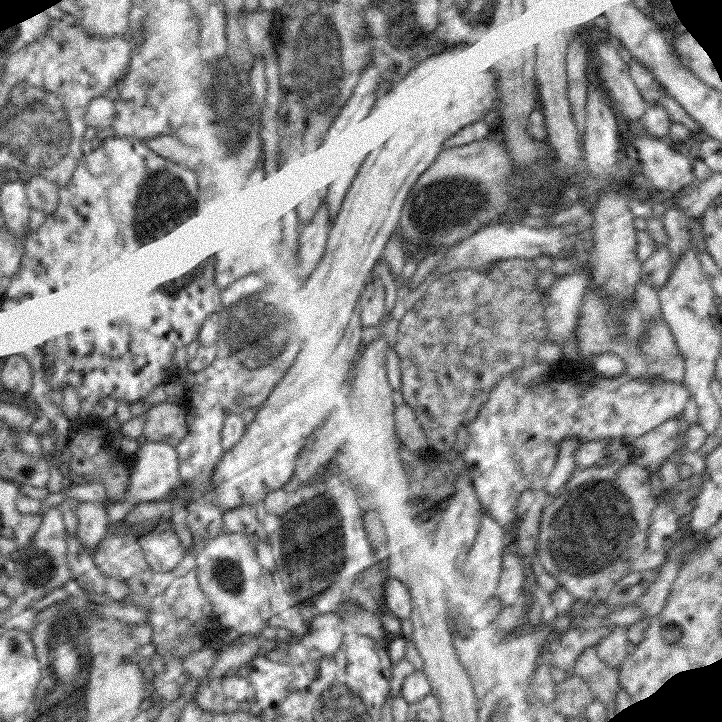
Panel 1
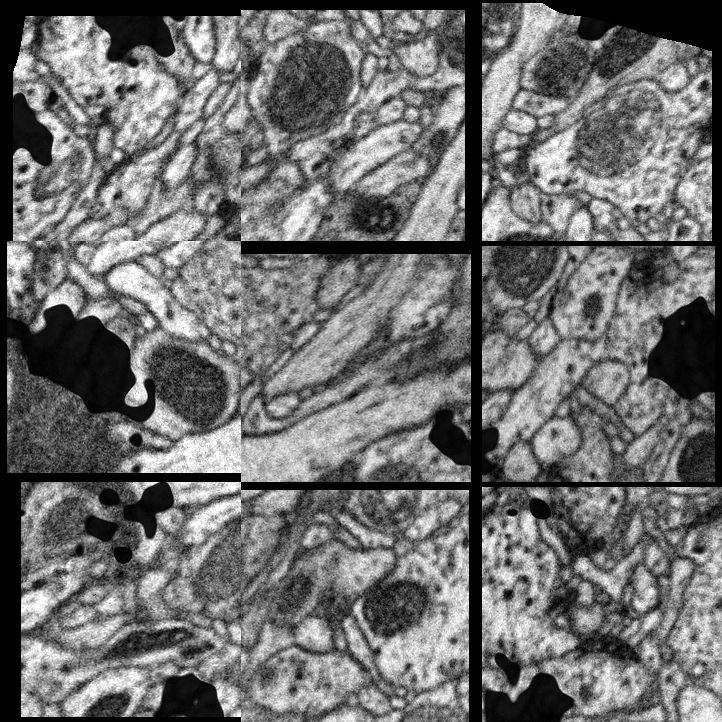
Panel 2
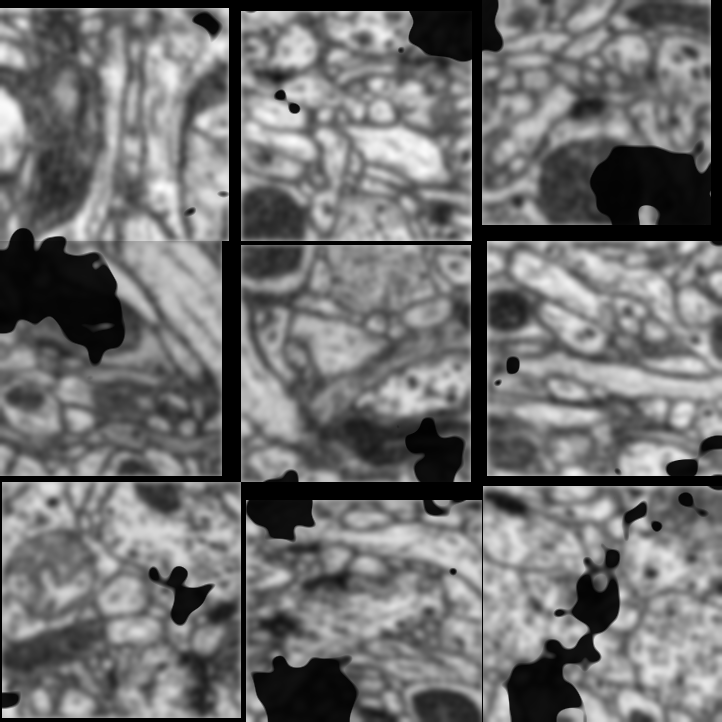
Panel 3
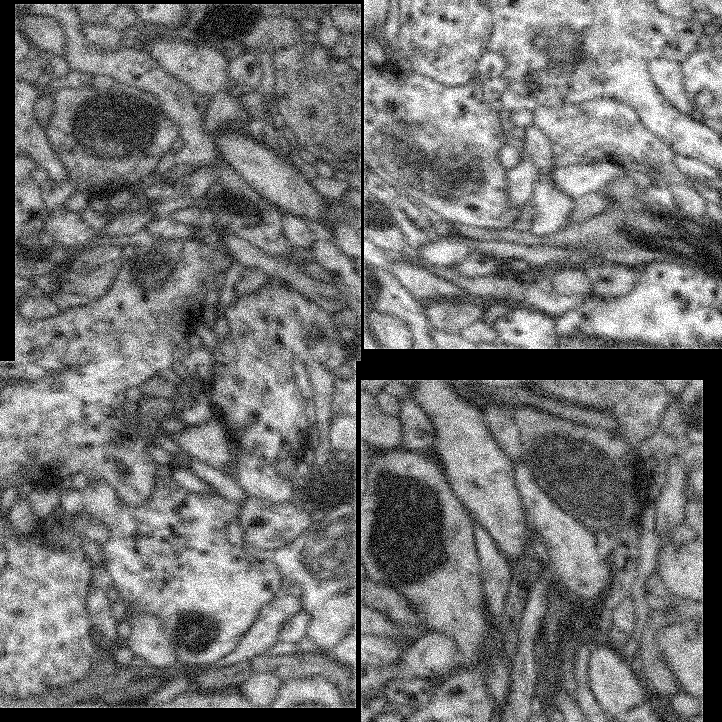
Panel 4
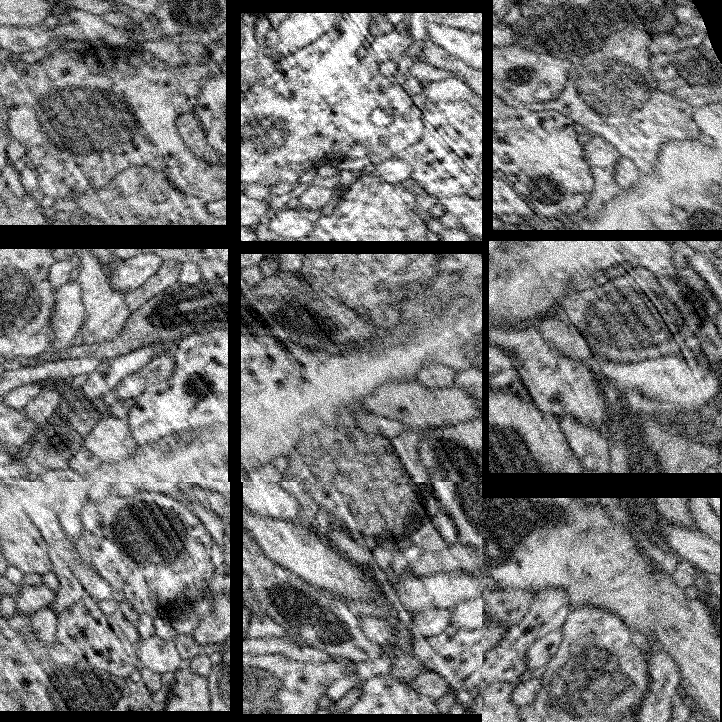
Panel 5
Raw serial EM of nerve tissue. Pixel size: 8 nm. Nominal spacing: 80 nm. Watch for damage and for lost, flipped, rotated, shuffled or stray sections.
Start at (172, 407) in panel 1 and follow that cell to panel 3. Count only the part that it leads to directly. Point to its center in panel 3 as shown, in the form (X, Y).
(336, 554)

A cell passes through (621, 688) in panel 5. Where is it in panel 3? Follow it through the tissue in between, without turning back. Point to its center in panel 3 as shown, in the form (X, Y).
(194, 29)

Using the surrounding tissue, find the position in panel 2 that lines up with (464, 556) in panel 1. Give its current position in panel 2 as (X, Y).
(391, 163)

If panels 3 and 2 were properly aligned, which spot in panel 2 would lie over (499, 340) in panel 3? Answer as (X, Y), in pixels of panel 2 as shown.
(402, 226)

